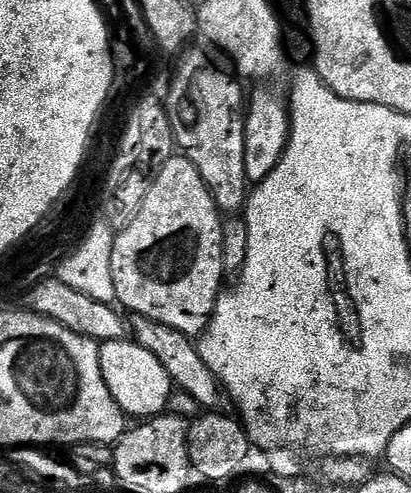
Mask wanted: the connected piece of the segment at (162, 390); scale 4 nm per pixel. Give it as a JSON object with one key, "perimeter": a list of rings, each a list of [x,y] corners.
{"perimeter":[[[131,338],[110,340],[99,344],[101,374],[115,405],[128,418],[150,418],[164,415],[168,411],[173,395],[173,383],[158,356],[150,353],[142,344]]]}

